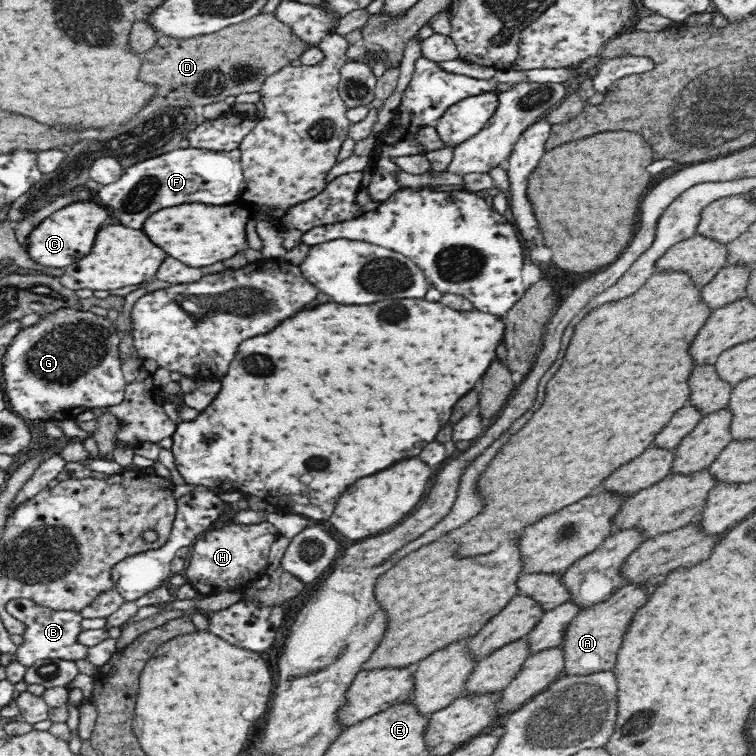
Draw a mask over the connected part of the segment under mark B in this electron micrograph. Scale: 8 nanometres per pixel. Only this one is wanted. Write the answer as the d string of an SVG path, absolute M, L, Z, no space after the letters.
M26 598L10 600L5 608L10 616L20 620L25 626L25 632L21 635L23 642L16 646L15 653L17 662L22 666L28 668L33 666L36 660L46 660L46 658L60 658L74 662L86 659L89 648L76 641L80 632L83 632L80 627L83 618L79 613L50 609Z

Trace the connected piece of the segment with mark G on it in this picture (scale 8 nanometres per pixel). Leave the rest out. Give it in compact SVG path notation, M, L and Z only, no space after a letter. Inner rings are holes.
M58 309L49 315L43 315L38 322L35 322L32 326L23 328L14 338L11 340L9 347L6 349L5 355L2 359L2 376L4 376L4 392L7 398L8 407L28 422L32 423L35 420L61 420L67 421L76 418L78 414L86 412L89 408L99 408L105 410L108 407L120 404L124 401L125 390L127 386L126 379L122 374L120 366L119 351L120 339L118 338L117 324L112 317L104 318L98 316L91 311L76 311L76 309Z

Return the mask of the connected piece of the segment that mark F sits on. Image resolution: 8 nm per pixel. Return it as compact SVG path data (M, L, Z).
M189 147L134 162L124 168L120 180L102 186L95 195L102 205L110 206L110 216L117 218L122 226L142 229L144 220L162 208L184 203L214 206L238 203L244 184L240 148L212 152Z

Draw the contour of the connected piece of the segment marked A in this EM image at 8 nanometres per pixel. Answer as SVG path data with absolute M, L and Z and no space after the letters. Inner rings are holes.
M625 584L605 602L581 609L566 626L562 642L558 646L563 651L564 658L562 675L586 676L612 670L620 651L622 636L628 630L628 624L633 622L638 608L646 604L650 592L652 590L641 588L640 585Z

